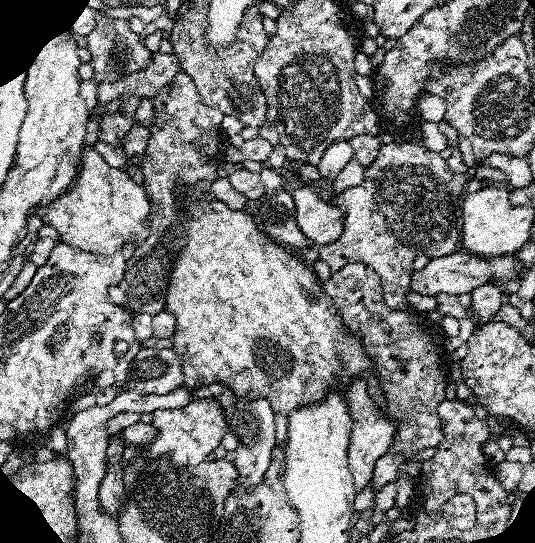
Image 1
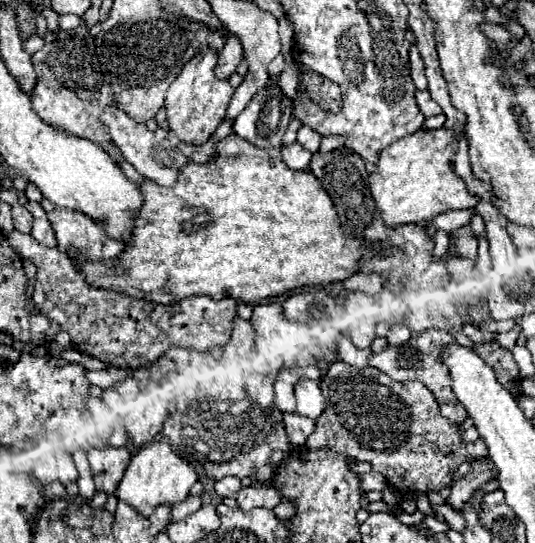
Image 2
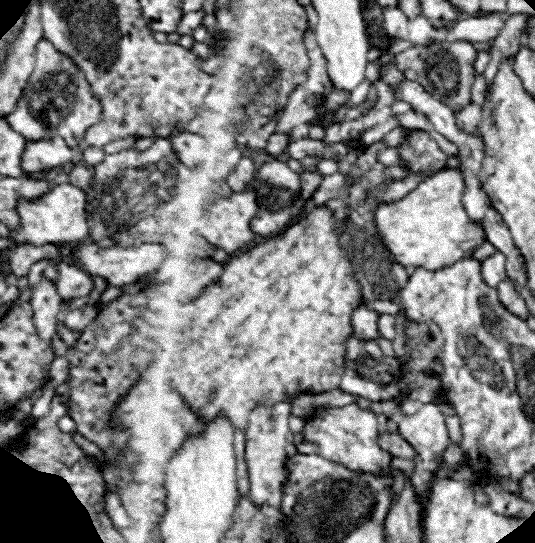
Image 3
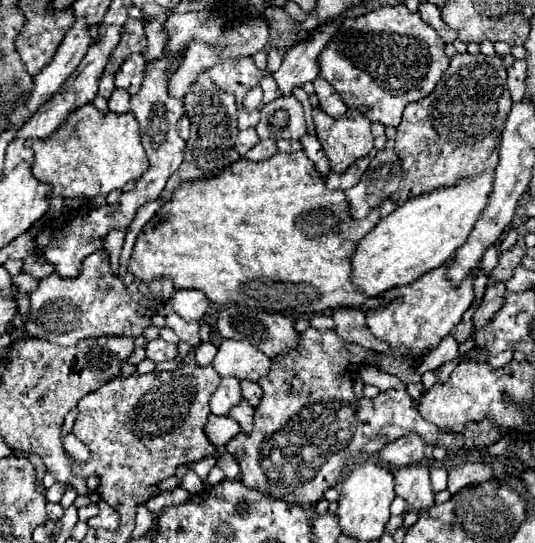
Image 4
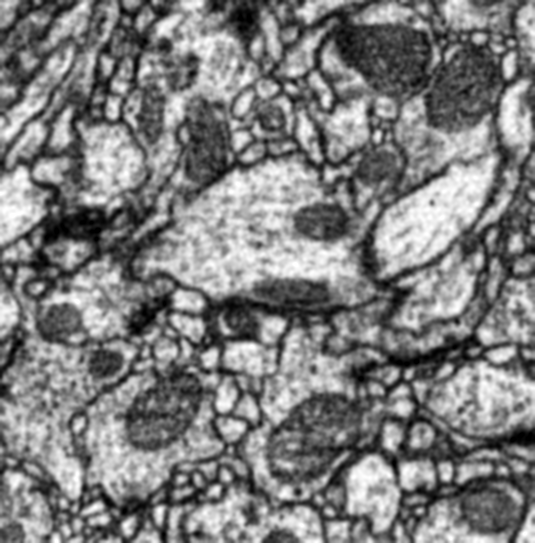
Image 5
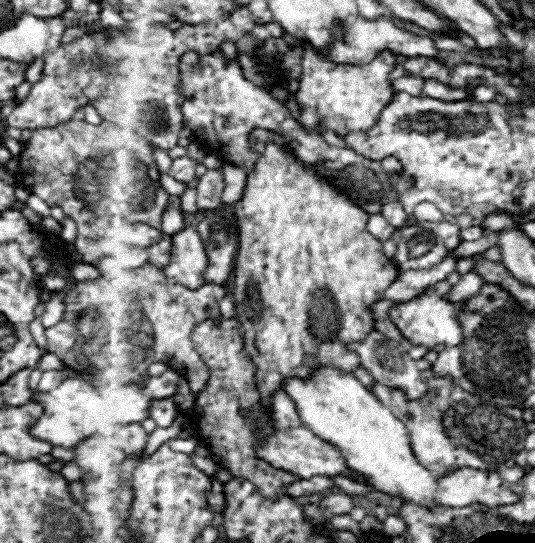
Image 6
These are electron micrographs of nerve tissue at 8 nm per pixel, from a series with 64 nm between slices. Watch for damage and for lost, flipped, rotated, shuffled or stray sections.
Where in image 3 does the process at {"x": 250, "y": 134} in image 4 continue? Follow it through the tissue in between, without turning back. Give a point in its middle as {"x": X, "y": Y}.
{"x": 385, "y": 322}

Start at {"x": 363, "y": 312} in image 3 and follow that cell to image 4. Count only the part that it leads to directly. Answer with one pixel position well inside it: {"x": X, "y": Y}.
{"x": 264, "y": 150}

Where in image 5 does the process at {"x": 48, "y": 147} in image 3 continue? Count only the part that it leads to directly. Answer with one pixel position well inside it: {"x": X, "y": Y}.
{"x": 338, "y": 533}

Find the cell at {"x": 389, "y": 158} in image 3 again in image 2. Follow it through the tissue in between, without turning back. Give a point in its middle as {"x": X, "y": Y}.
{"x": 440, "y": 239}

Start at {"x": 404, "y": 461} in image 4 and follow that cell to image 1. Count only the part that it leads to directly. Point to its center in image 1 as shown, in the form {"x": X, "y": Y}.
{"x": 487, "y": 301}

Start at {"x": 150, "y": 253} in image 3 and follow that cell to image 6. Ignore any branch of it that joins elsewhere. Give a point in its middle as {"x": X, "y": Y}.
{"x": 129, "y": 404}

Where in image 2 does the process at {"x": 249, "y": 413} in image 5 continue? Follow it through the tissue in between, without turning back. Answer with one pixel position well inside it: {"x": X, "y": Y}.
{"x": 283, "y": 389}

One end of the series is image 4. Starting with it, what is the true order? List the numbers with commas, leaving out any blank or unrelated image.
4, 5, 6, 1, 2, 3

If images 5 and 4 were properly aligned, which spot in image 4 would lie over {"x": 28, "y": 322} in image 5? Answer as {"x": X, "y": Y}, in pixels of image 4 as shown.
{"x": 26, "y": 314}

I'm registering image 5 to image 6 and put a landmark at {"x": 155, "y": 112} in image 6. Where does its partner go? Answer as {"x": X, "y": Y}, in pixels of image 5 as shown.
{"x": 104, "y": 361}

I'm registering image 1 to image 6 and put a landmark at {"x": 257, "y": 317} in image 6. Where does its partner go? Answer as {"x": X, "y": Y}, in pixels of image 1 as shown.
{"x": 314, "y": 302}

